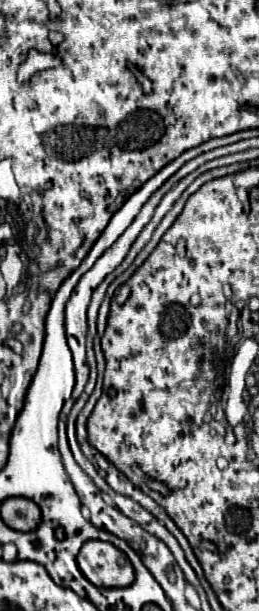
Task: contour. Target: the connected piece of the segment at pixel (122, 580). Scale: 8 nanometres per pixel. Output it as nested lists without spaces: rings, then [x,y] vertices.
[[[88,540],[77,558],[80,570],[98,588],[126,588],[134,582],[128,556],[102,540]]]

